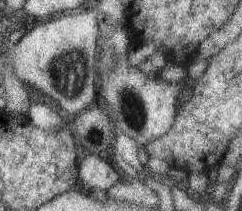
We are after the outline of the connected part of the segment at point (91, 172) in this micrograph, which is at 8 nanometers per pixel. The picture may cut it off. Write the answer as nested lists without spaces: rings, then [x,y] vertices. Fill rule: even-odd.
[[[97,154],[82,156],[78,161],[77,179],[90,190],[106,190],[122,181],[122,176]]]

